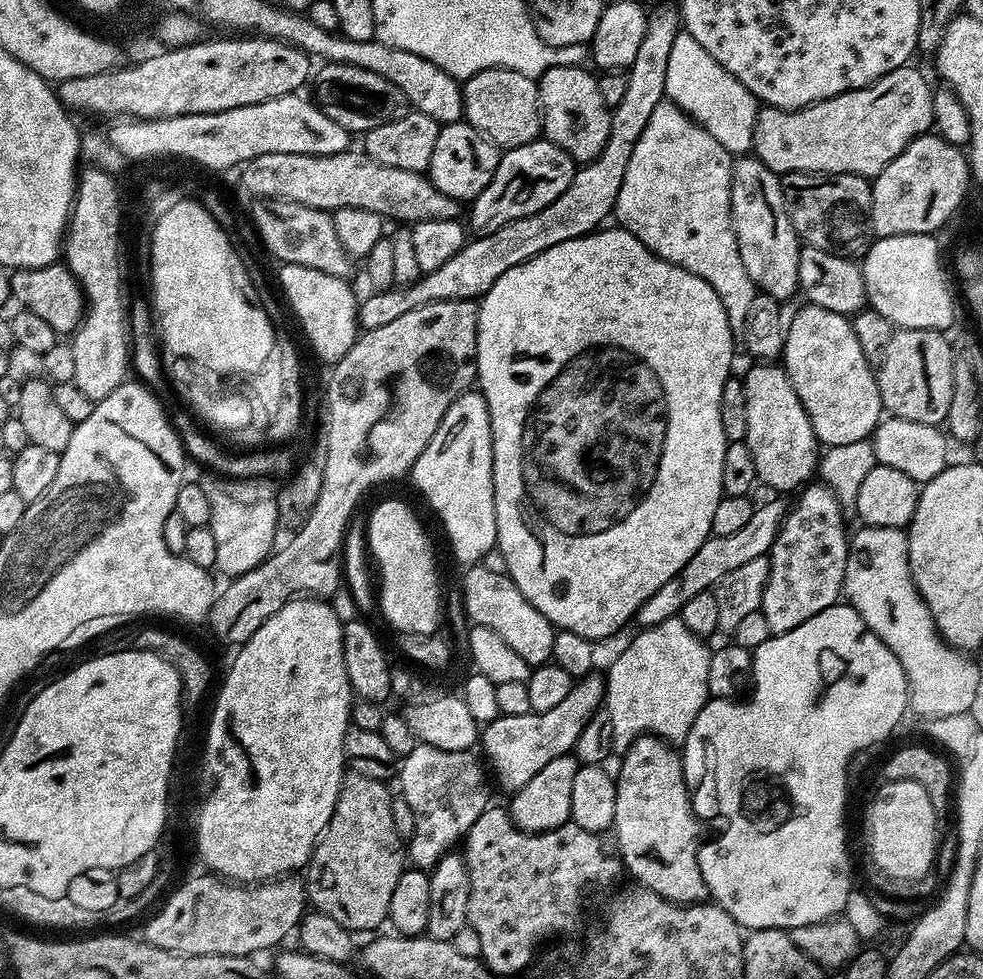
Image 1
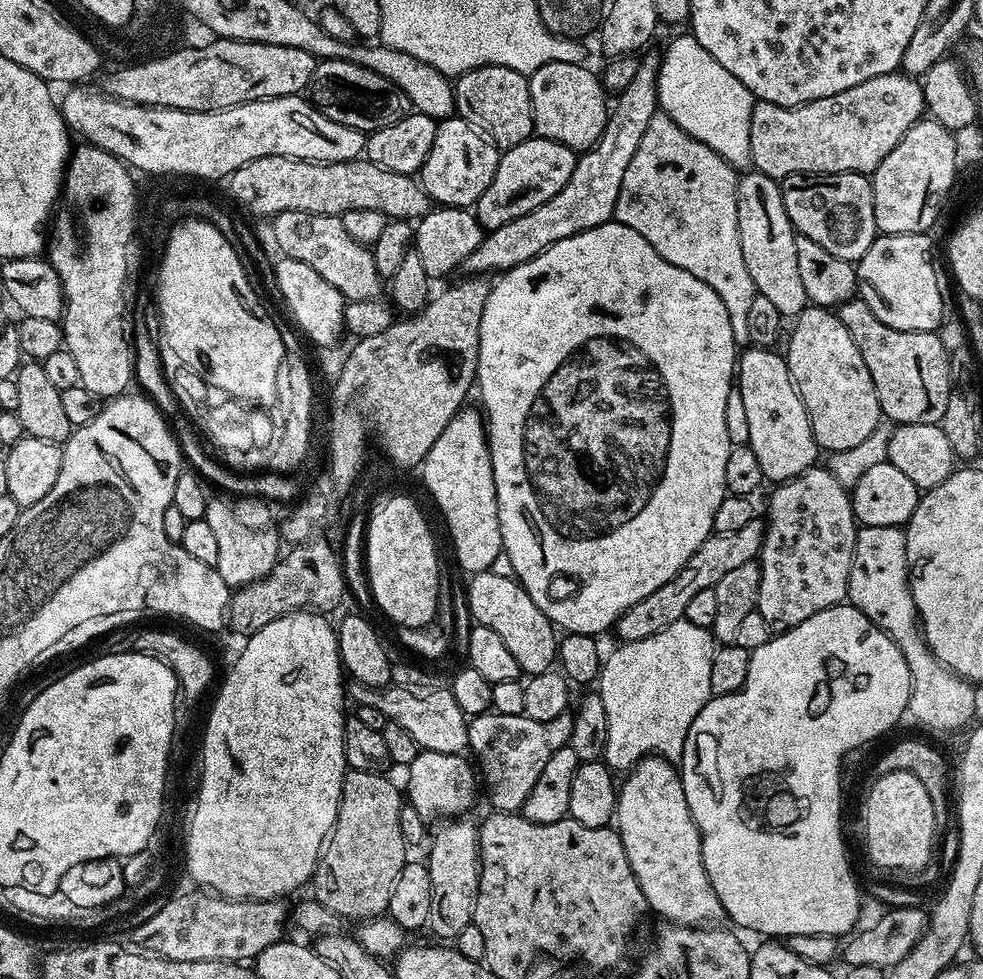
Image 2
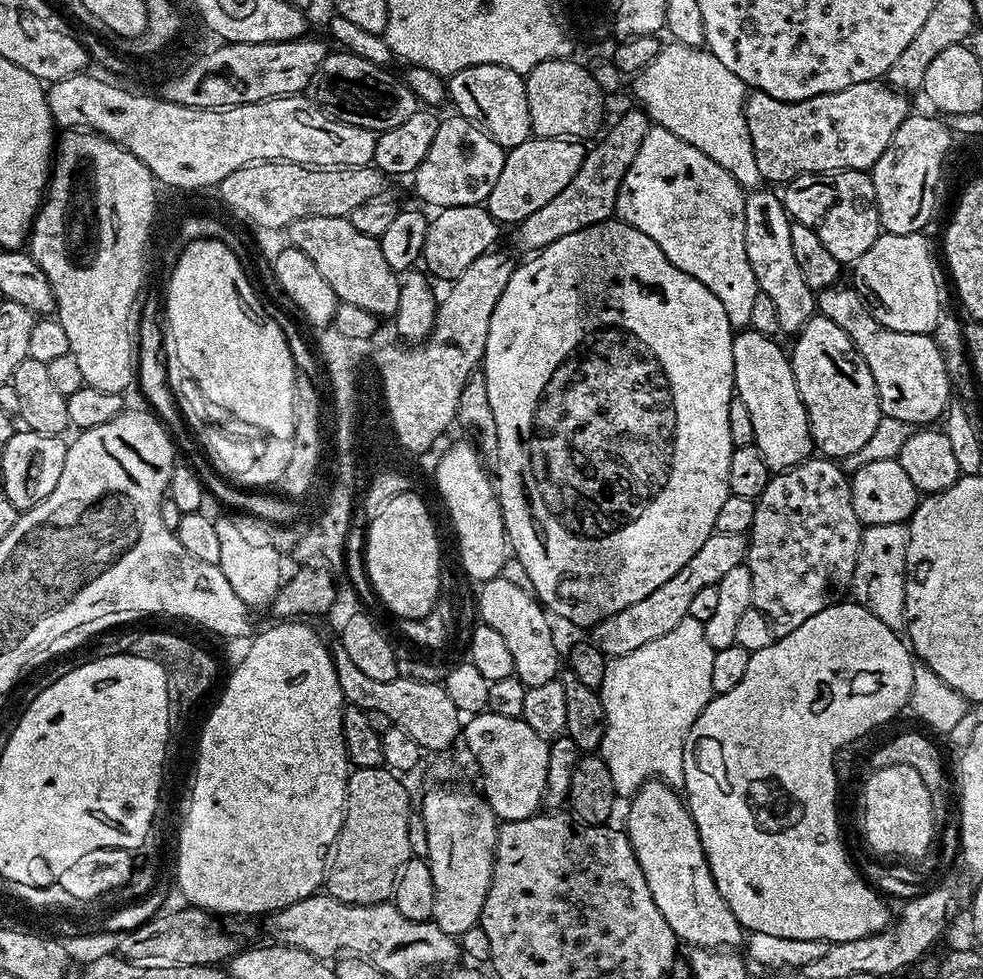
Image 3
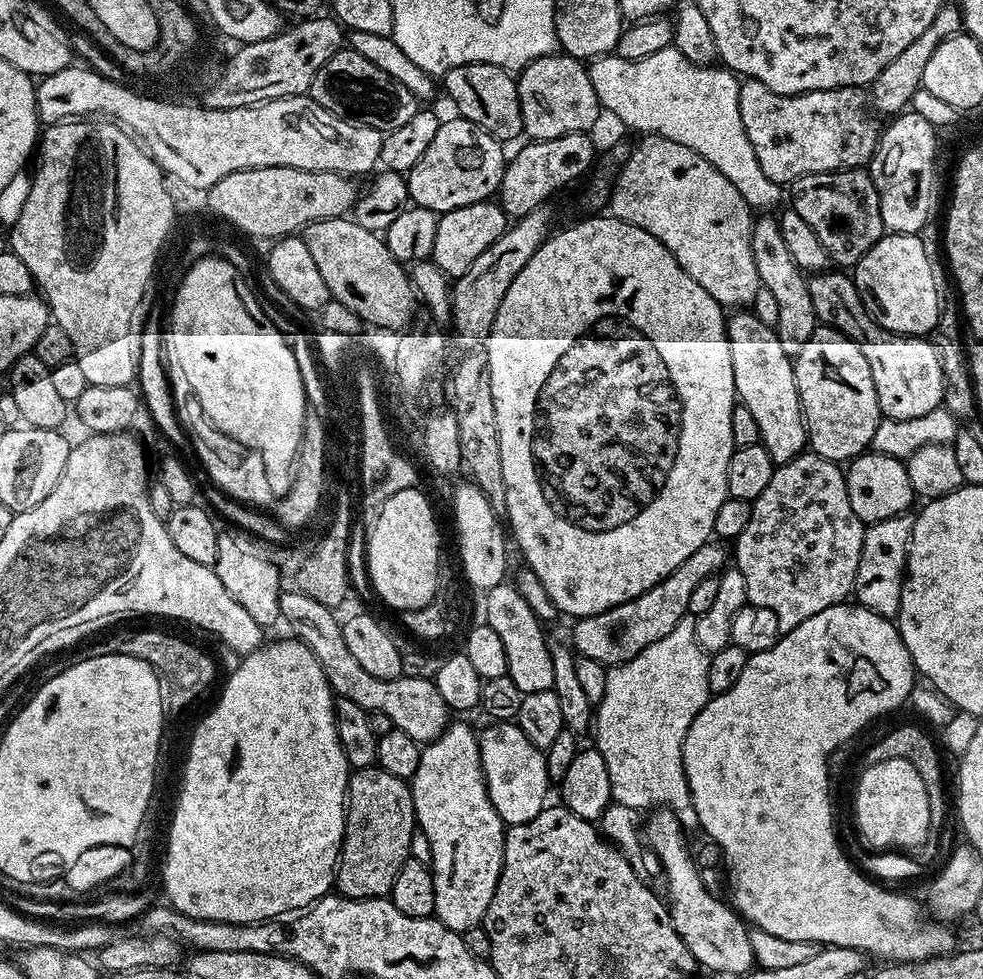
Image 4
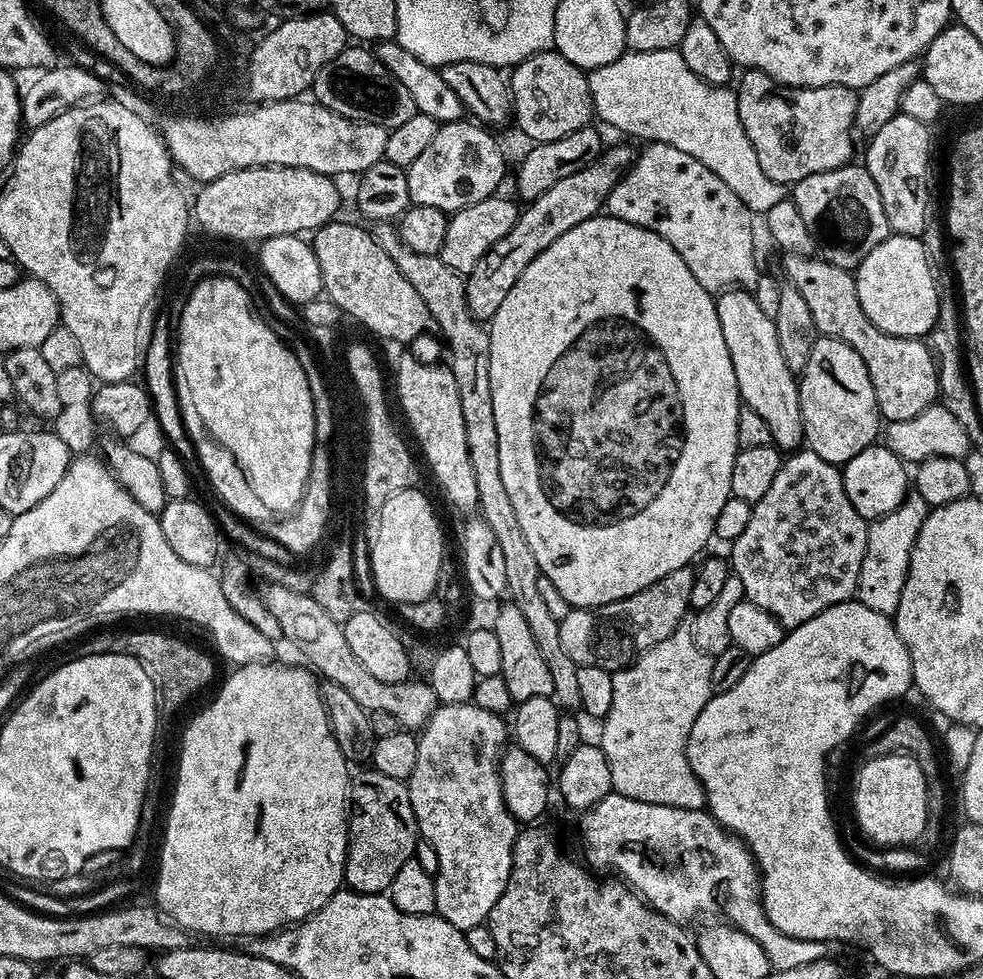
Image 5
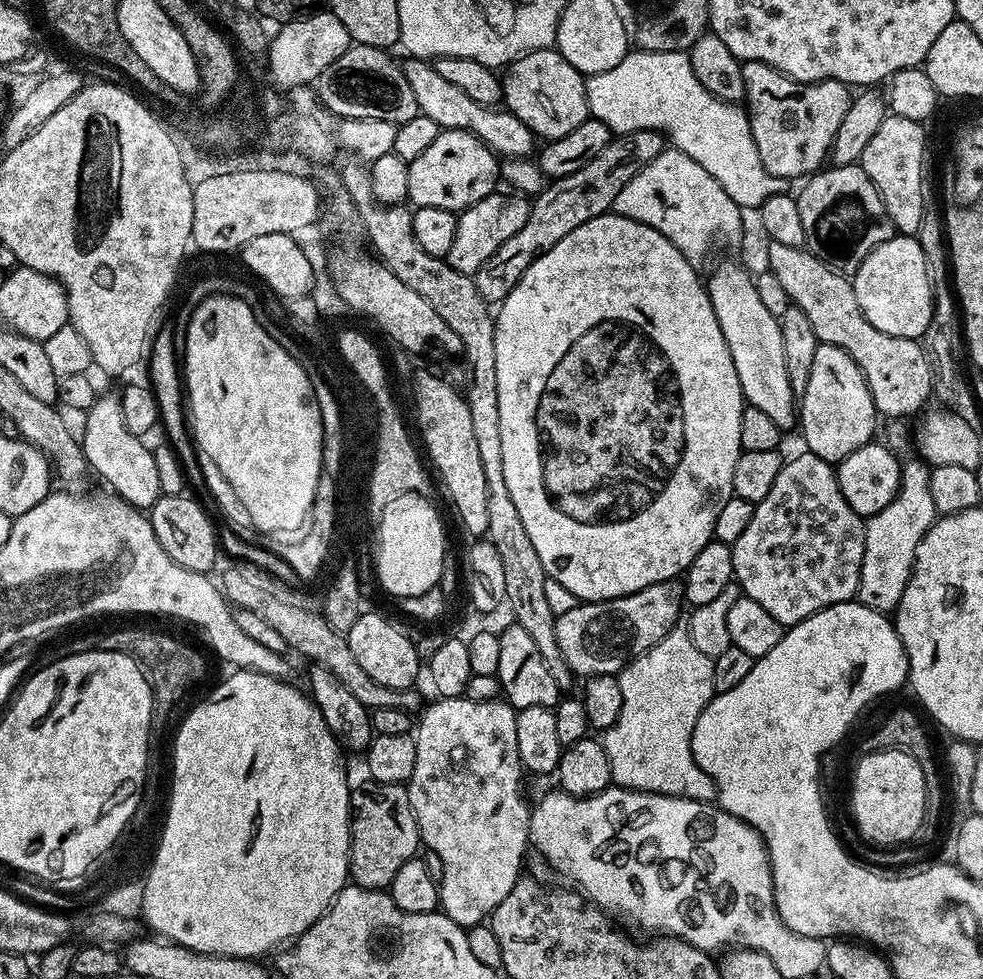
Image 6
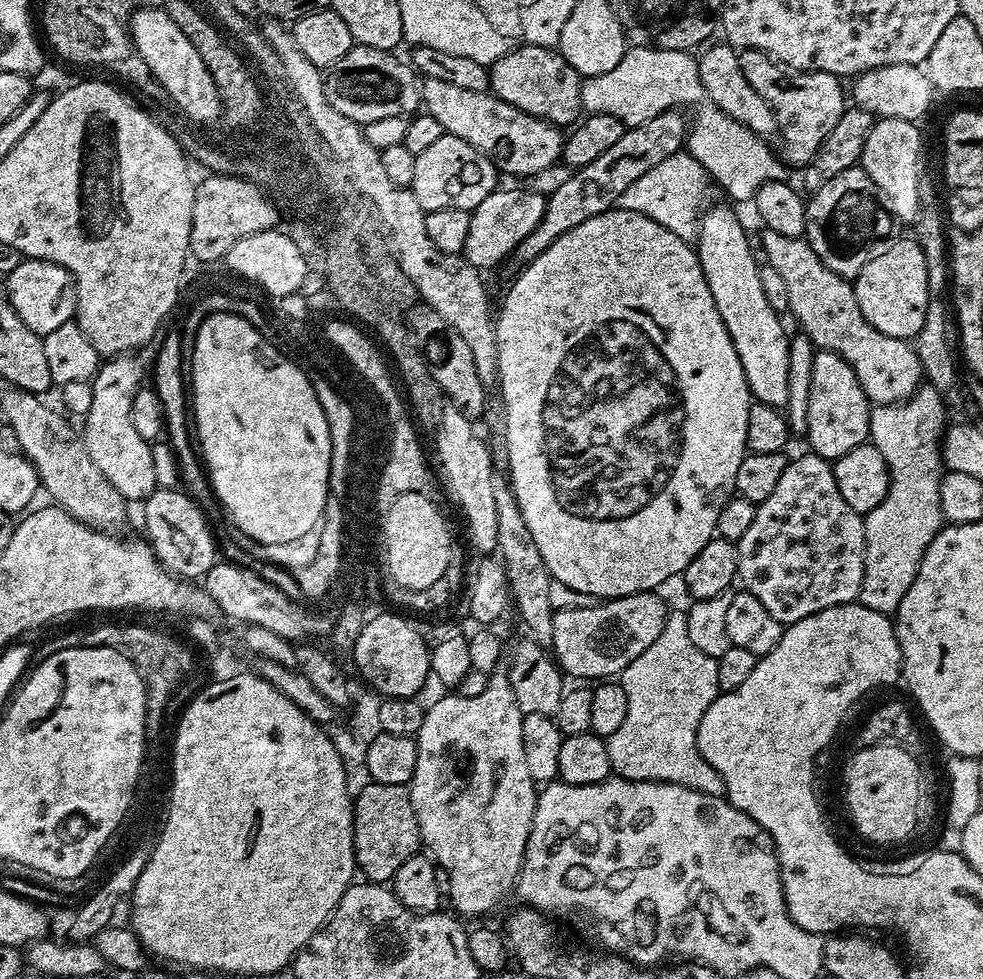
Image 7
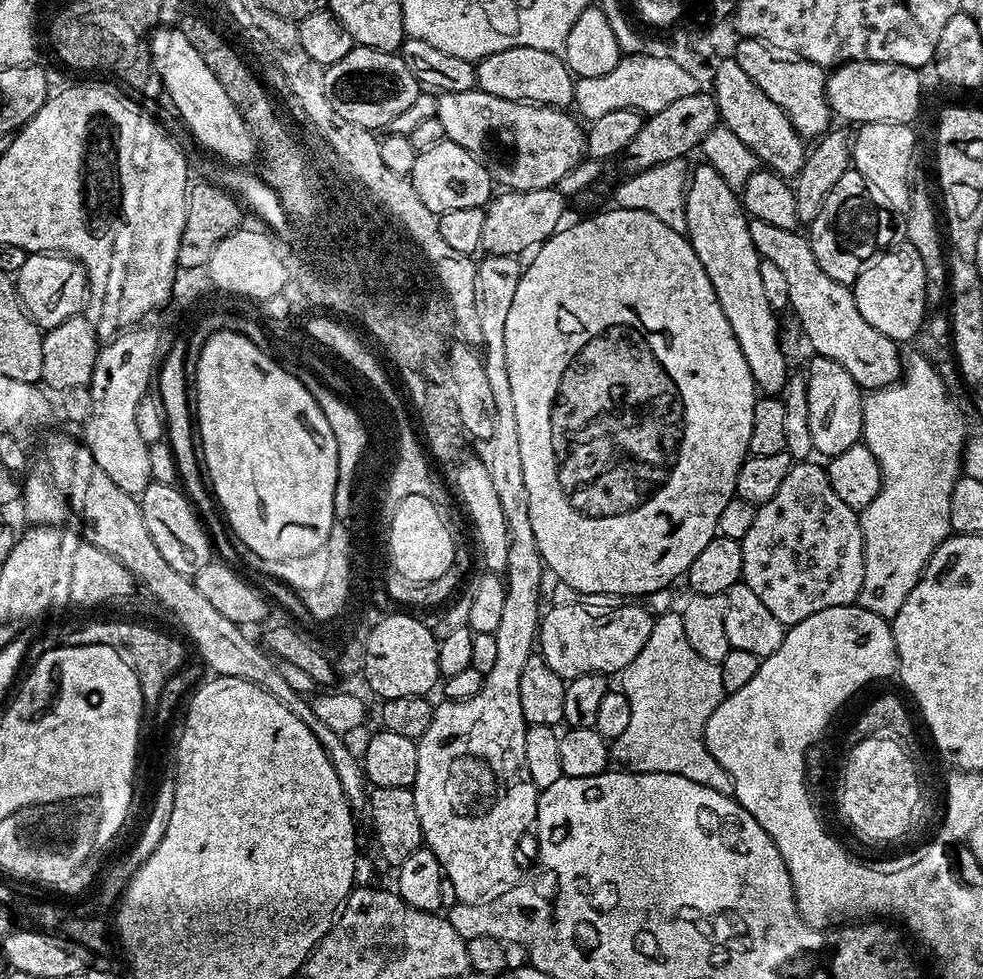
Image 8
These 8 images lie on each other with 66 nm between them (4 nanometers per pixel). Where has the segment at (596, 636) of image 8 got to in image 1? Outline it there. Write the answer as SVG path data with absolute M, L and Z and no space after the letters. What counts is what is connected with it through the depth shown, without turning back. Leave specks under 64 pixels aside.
M780 500L757 503L752 509L750 522L746 522L746 526L741 526L735 534L709 536L706 542L702 542L702 546L698 546L694 558L690 558L690 562L686 562L686 566L682 566L682 570L674 578L670 578L670 582L666 582L666 586L654 590L654 594L646 598L644 605L635 614L635 623L640 623L639 627L645 629L658 626L658 622L666 622L671 616L679 616L682 606L686 606L686 602L690 602L694 594L715 589L718 581L726 578L726 574L738 570L738 566L746 566L746 562L754 562L754 558L767 556L778 538L780 523L785 515L786 504Z

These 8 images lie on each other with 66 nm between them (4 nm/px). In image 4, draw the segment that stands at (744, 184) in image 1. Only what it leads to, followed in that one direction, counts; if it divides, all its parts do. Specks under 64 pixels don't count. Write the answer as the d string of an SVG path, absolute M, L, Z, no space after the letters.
M764 214L752 225L752 249L754 250L754 266L758 266L758 278L766 290L771 290L778 302L778 322L774 329L778 342L782 342L782 350L790 357L797 356L810 342L810 338L818 331L818 321L814 314L814 302L810 302L810 290L805 273L790 258L790 246L786 246L782 238L780 221L775 215Z

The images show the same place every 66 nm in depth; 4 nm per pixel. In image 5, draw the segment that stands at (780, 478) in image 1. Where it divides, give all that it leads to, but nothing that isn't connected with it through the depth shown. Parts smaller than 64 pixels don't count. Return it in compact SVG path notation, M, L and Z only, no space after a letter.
M743 288L719 293L715 301L718 322L722 322L722 338L726 338L726 350L730 350L734 362L734 374L741 401L766 421L772 443L777 448L799 449L804 444L800 390L797 377L786 366L786 358L782 358L775 319L762 314L762 309L758 307L751 291Z

